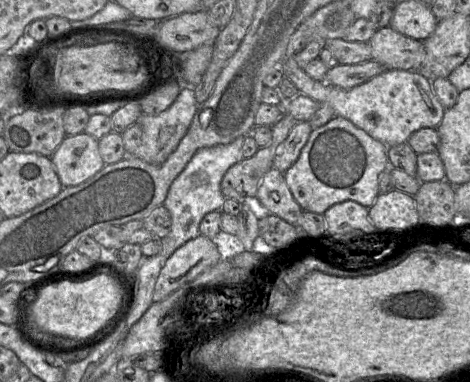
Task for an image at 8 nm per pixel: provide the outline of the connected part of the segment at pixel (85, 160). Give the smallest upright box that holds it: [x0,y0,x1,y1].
[51,132,106,188]

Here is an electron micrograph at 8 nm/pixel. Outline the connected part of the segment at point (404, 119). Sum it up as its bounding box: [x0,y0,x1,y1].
[280,56,446,146]

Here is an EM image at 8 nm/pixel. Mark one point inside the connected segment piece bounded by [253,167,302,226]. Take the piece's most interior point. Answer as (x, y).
(273, 196)

